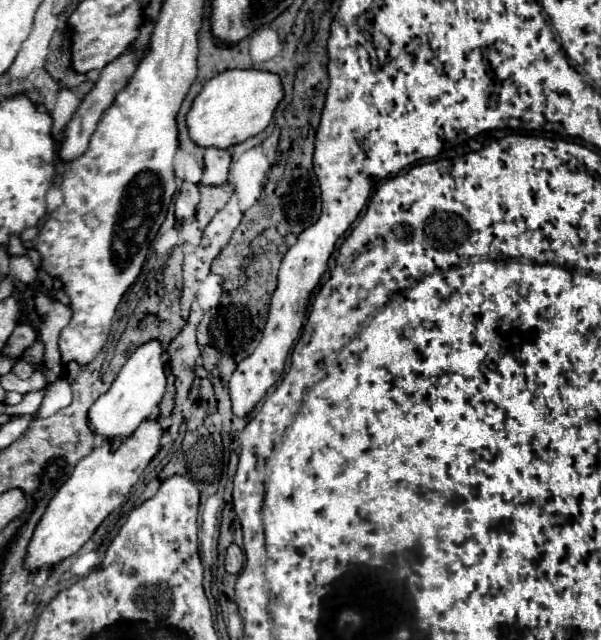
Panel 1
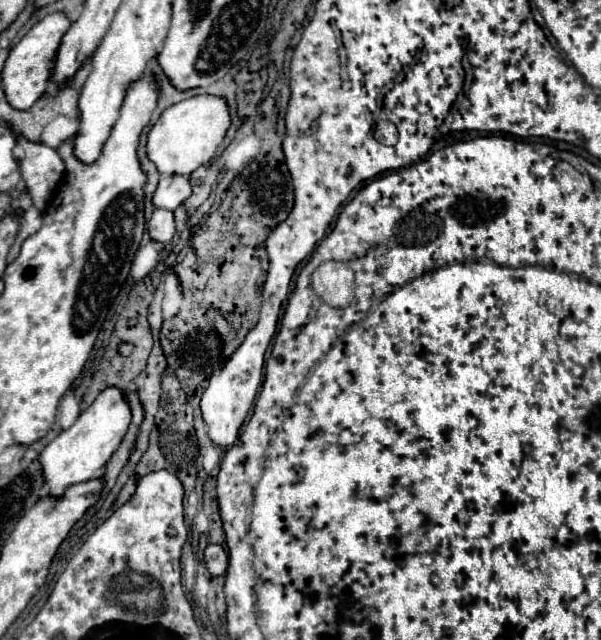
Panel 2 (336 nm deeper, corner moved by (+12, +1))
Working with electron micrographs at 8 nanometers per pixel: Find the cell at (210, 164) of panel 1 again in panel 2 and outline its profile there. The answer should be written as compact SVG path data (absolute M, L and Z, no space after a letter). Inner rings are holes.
M162 175L158 189L152 197L152 203L154 207L164 207L174 211L190 195L192 195L192 185L188 175Z

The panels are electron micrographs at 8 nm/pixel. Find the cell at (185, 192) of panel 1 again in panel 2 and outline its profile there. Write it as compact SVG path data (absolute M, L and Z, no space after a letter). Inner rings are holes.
M156 209L154 215L148 221L148 231L150 231L150 237L154 241L168 243L174 237L174 233L176 233L174 213L168 211L168 209Z

